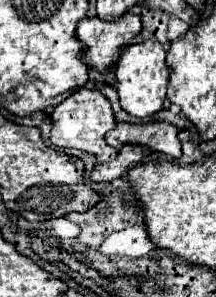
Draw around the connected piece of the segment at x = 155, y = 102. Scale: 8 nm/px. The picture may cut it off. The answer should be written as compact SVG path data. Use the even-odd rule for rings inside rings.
M143 40L139 44L129 44L117 60L115 66L115 90L119 94L121 108L137 118L147 118L163 108L169 72L165 64L165 50L157 40Z

